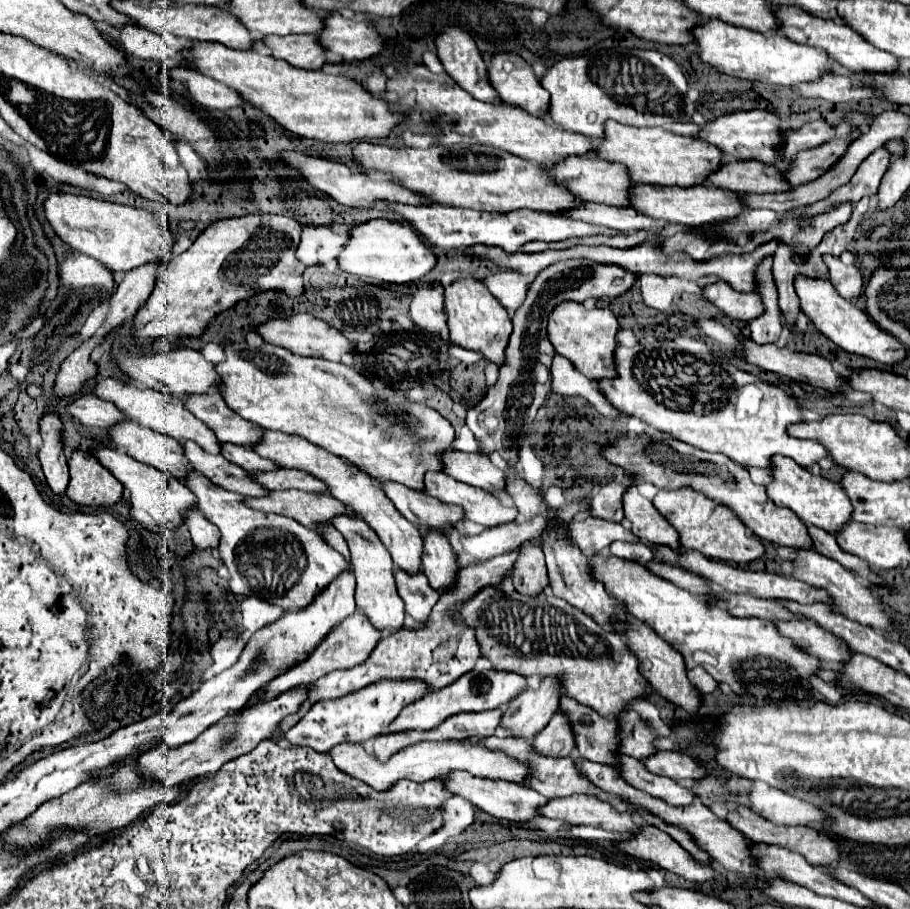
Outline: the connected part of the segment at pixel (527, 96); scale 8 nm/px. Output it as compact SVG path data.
M490 55L488 81L498 91L504 103L518 105L536 117L546 113L550 95L538 85L538 77L520 55Z

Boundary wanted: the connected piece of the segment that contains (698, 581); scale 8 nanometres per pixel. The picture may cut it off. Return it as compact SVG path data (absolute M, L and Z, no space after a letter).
M652 563L650 565L650 571L656 573L658 577L662 579L668 579L672 581L674 585L682 587L682 589L690 589L690 593L696 593L696 595L708 595L708 593L714 593L712 587L698 575L694 573L686 573L684 569L680 567L672 567L672 565L662 565L662 563Z

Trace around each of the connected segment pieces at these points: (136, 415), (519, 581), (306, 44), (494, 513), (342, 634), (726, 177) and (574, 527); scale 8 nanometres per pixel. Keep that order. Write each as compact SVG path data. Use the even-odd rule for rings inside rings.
M108 377L108 379L100 379L92 393L98 397L98 399L104 399L104 401L110 401L114 403L130 421L142 425L142 427L148 427L148 429L154 429L162 435L170 435L174 439L192 439L196 441L202 449L206 449L208 453L218 453L218 439L216 435L200 421L196 419L182 403L180 397L170 397L162 391L156 391L156 389L140 389L136 387L134 383L130 381L124 381L124 379L114 379L114 377Z
M524 541L514 563L514 589L524 595L538 595L548 585L544 553L532 541Z
M268 35L262 43L272 51L272 57L284 59L294 67L320 69L326 63L326 51L318 45L316 35Z
M442 471L424 473L424 493L446 505L462 507L464 519L474 521L482 527L504 525L514 521L518 515L518 509L504 507L492 493L454 481L452 477L446 477Z
M356 609L350 617L346 617L336 629L332 629L332 633L326 637L326 641L322 641L322 649L318 645L318 649L314 649L314 653L310 653L310 657L306 661L302 661L300 665L294 665L292 669L288 669L286 673L278 675L274 681L270 681L262 691L260 695L254 695L250 699L256 701L256 699L274 699L278 693L284 693L296 685L302 685L302 683L312 683L320 677L324 677L326 673L330 671L336 671L336 669L350 669L350 667L356 667L358 663L362 663L370 651L374 649L374 645L382 639L382 631L378 631L370 619L366 619L364 613L360 613L360 609Z
M724 161L710 179L716 187L736 193L776 193L790 189L774 165L760 161Z
M586 517L584 521L572 523L568 533L586 557L606 551L612 541L640 541L632 531L622 527L622 523L608 523L596 517Z

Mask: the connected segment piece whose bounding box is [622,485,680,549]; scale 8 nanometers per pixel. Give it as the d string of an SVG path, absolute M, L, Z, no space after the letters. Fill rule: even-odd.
M628 485L622 495L624 505L624 519L632 523L632 531L646 543L652 545L670 545L672 549L680 549L678 533L674 531L668 521L658 515L652 501L644 499L638 493L636 485Z

